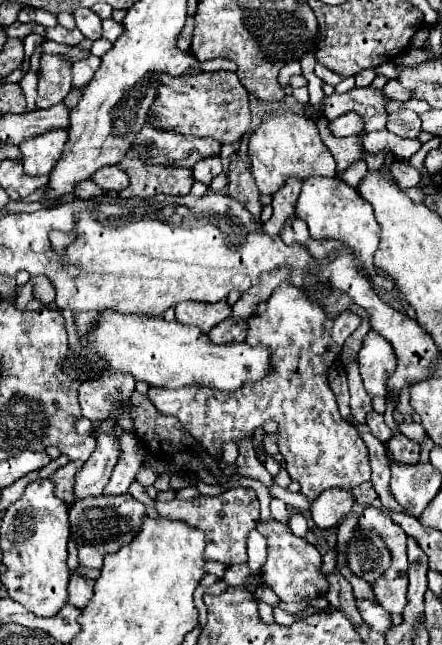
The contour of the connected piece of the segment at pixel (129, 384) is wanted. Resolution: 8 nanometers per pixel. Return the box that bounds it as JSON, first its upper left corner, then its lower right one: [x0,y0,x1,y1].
[78,372,134,432]

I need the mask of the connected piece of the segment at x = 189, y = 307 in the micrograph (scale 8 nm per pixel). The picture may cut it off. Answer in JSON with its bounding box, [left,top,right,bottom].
[176,300,232,334]

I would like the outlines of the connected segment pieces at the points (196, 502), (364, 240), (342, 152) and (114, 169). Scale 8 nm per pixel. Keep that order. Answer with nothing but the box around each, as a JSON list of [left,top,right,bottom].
[[156,488,260,566],[296,176,380,280],[318,118,364,174],[92,166,130,190]]

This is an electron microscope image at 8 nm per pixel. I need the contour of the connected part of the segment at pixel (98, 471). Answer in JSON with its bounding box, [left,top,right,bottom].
[66,434,120,506]

